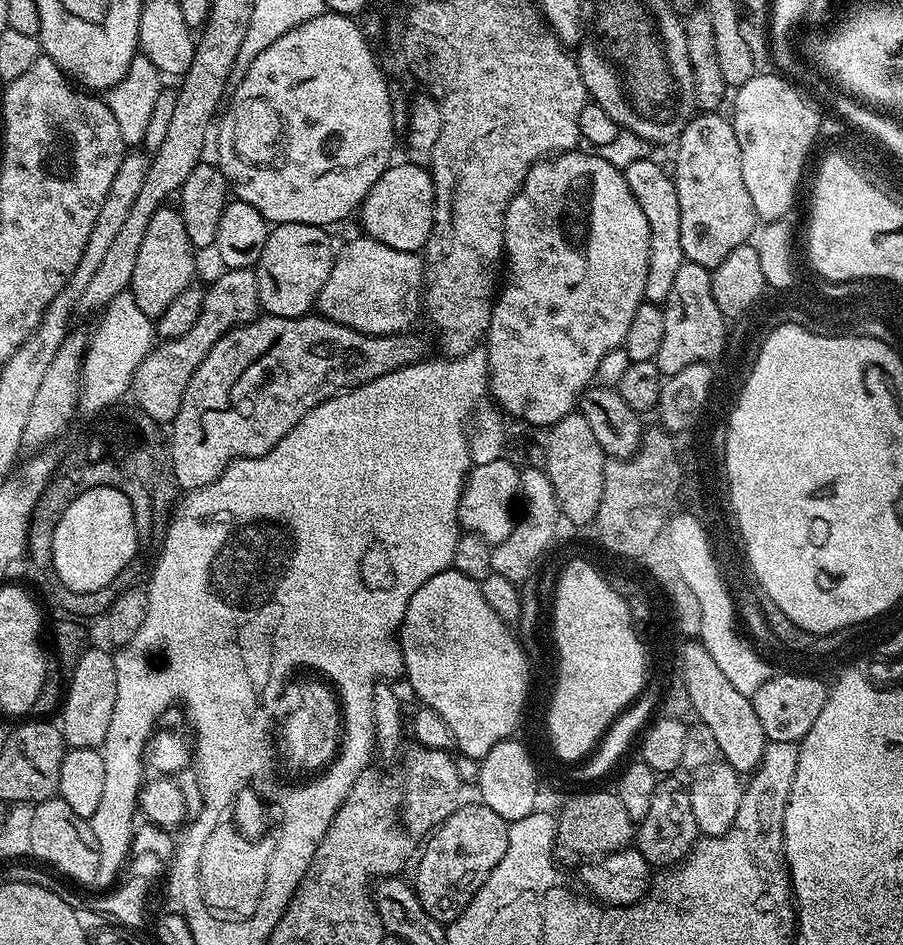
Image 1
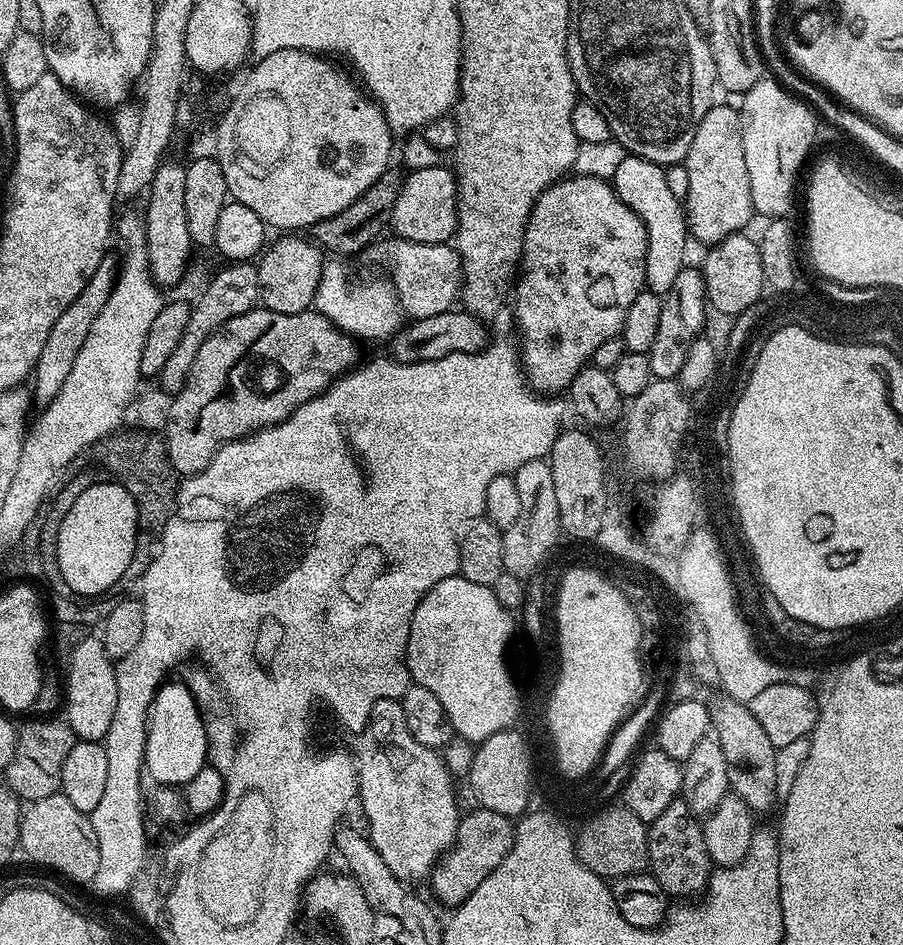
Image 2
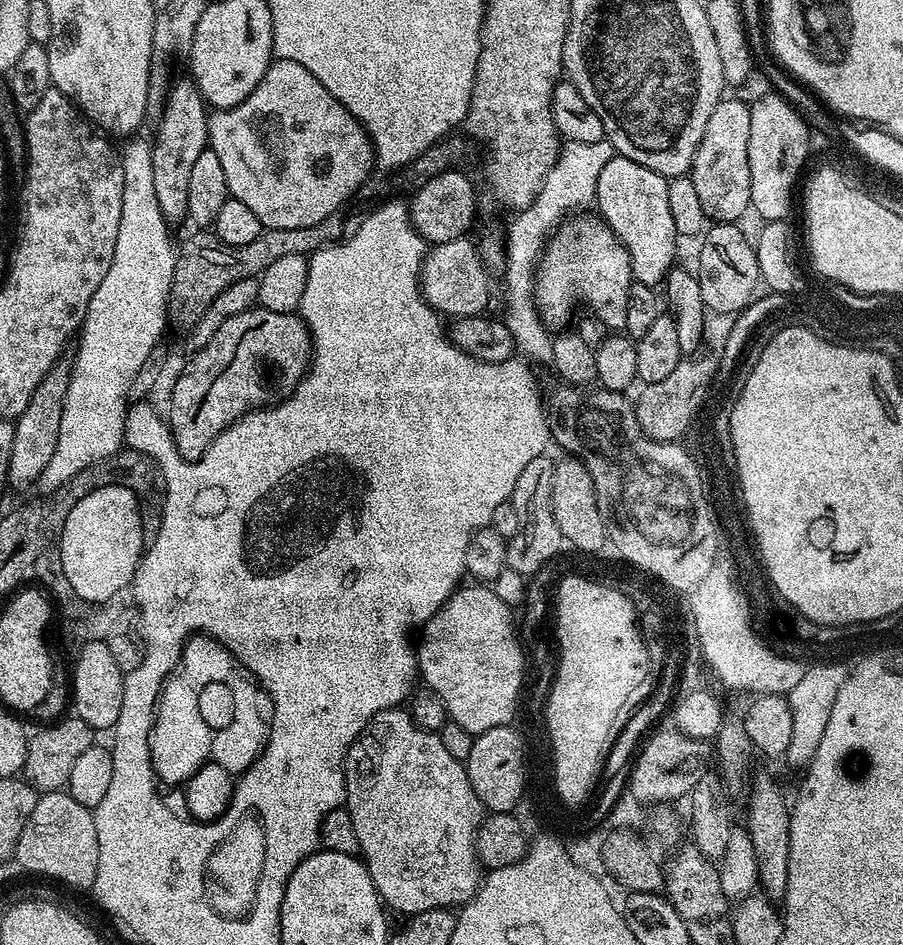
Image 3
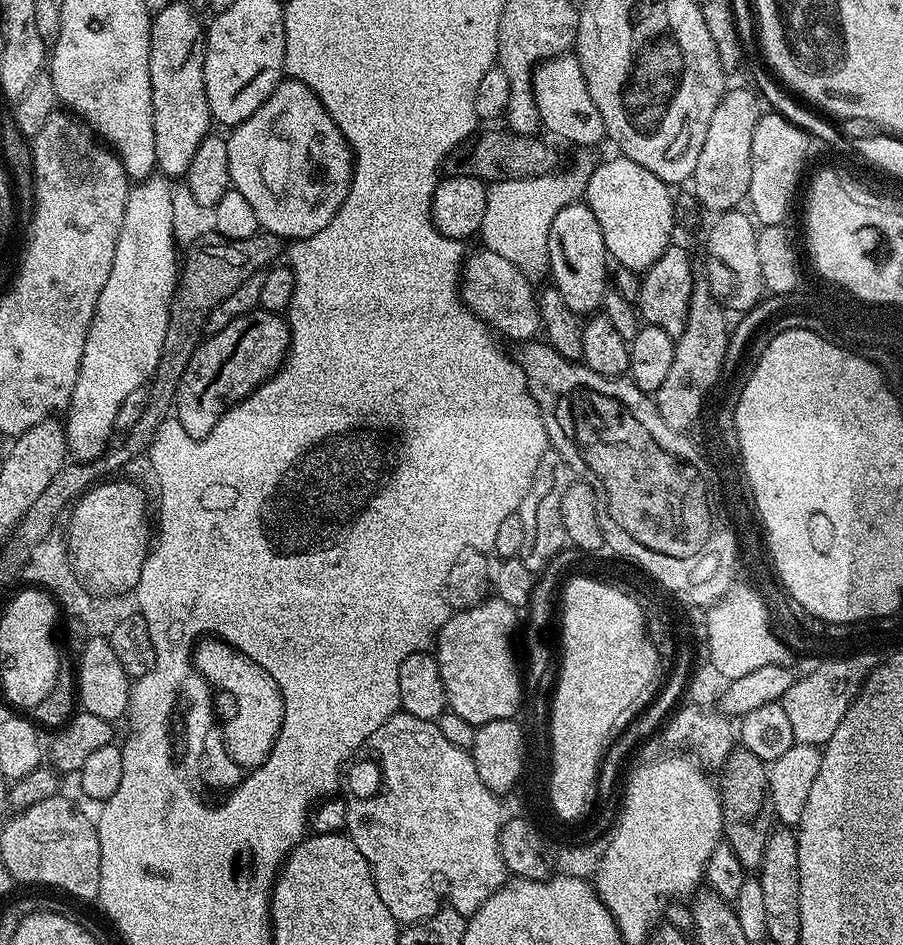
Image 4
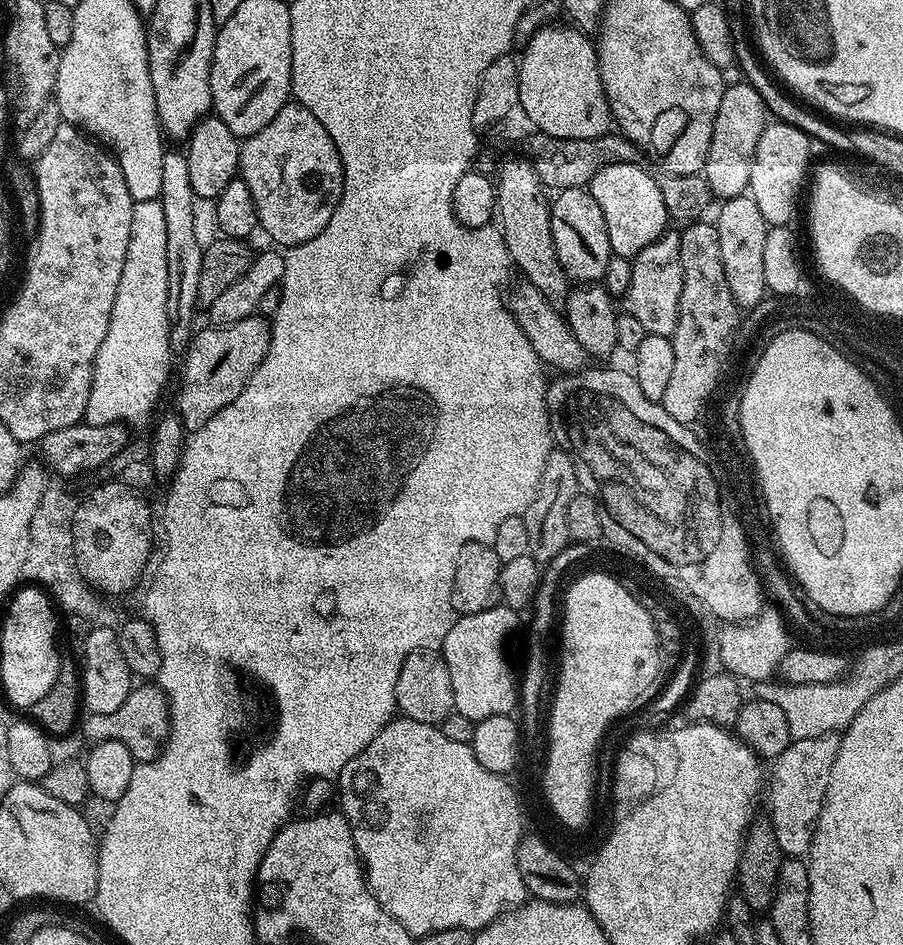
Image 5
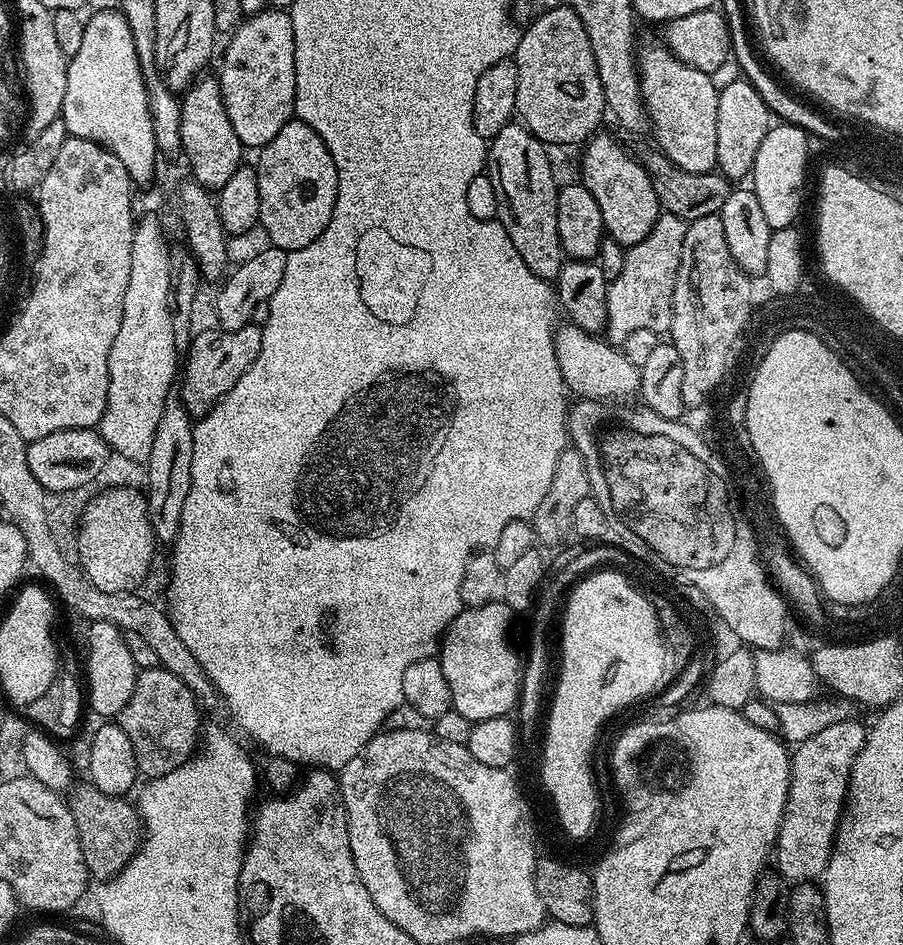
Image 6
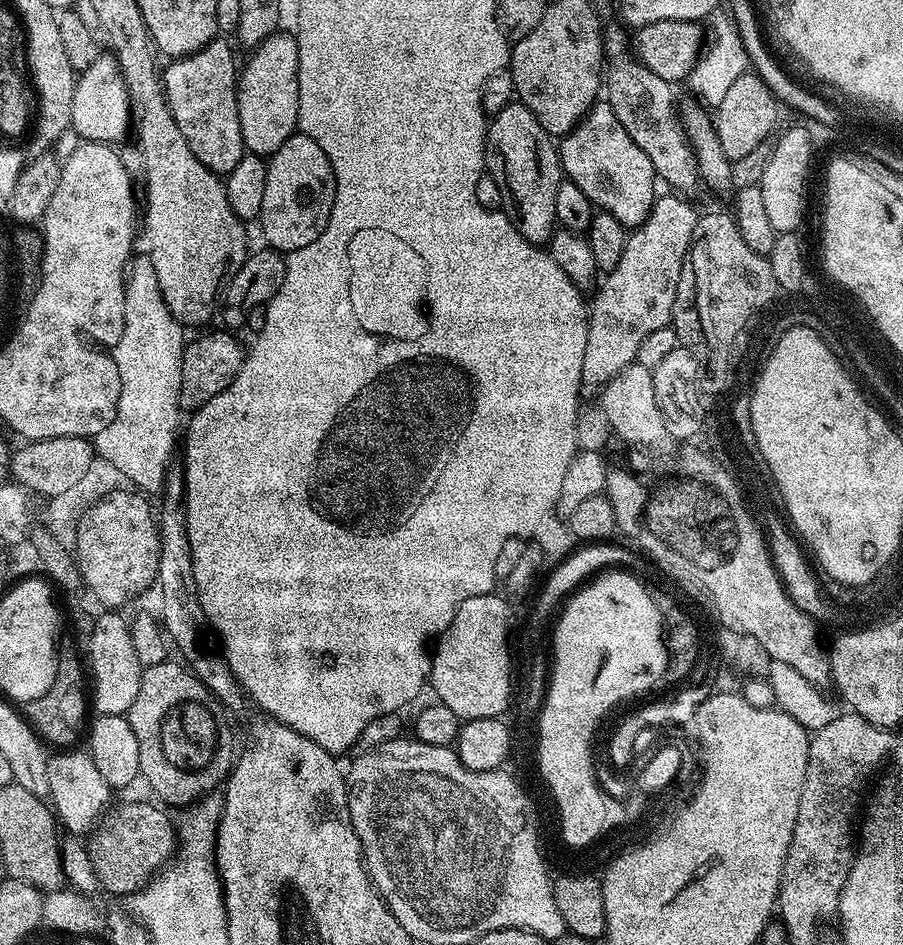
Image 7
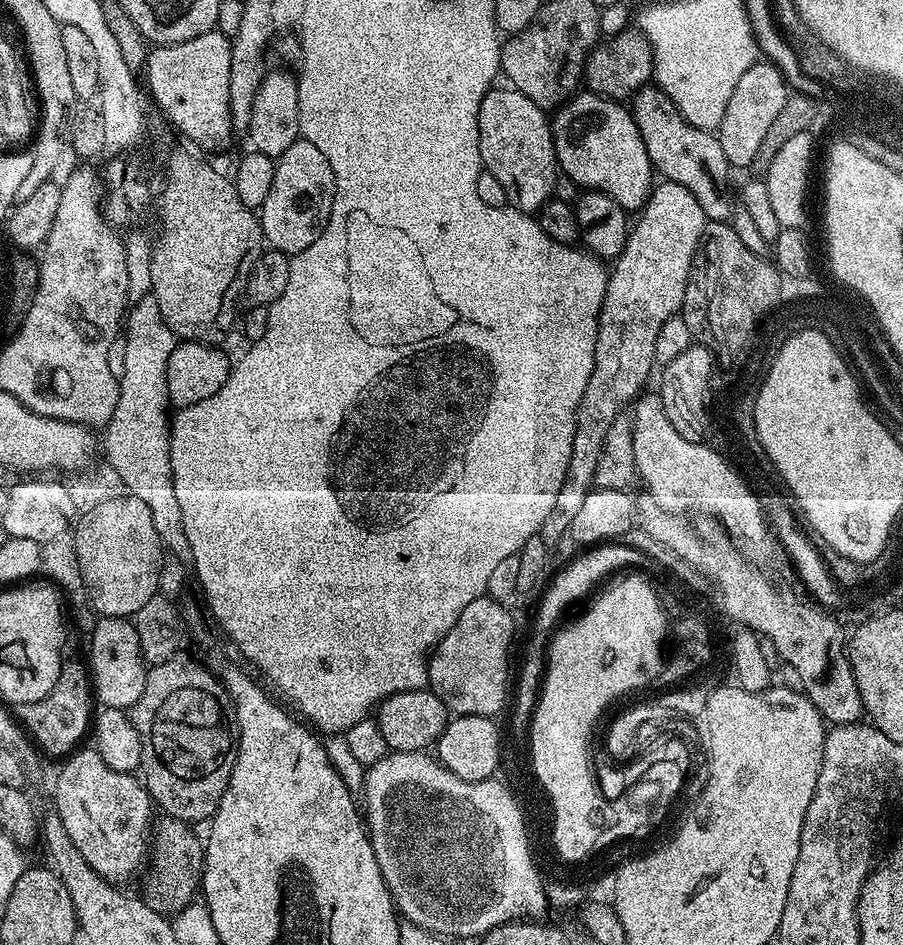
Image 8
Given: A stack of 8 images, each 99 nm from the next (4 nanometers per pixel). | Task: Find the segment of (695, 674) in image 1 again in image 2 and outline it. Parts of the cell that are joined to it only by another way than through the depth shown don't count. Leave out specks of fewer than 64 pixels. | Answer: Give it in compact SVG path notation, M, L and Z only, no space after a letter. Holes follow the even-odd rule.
M720 698L716 705L714 703L711 705L710 715L714 739L722 746L722 754L726 754L729 789L744 799L752 813L770 811L772 803L778 800L776 747L770 742L770 737L763 732L762 725L758 723L758 718L754 718L747 703Z

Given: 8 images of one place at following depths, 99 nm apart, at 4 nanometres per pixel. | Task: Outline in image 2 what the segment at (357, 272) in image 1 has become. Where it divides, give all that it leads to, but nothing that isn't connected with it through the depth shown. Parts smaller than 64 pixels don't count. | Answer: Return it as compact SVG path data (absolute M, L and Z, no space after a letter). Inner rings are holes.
M399 238L391 239L381 239L375 248L377 247L377 258L388 267L387 275L396 290L399 311L412 320L425 320L433 314L449 311L462 292L460 255L456 253L455 247L451 243L427 244Z

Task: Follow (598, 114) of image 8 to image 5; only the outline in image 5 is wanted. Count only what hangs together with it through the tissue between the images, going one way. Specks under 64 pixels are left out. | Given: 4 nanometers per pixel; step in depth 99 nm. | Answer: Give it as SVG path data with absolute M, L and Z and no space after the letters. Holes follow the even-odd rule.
M615 164L598 170L590 189L606 218L613 256L637 256L669 227L668 207L662 198L662 190L658 190L656 185L656 176L648 173L640 164Z

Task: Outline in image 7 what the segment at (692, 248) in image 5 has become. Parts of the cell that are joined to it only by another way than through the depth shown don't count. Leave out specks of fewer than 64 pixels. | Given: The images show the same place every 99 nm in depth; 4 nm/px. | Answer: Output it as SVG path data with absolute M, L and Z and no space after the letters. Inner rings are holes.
M731 211L697 215L694 234L682 262L682 274L678 278L678 290L674 298L670 326L676 331L677 341L684 346L705 344L710 351L720 352L735 342L736 335L751 322L755 312L762 311L777 296L778 285L768 258L746 246L736 225L735 215Z

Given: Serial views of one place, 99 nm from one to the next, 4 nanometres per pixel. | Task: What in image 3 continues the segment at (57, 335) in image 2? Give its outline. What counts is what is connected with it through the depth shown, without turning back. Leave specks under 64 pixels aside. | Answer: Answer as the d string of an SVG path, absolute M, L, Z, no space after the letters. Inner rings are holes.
M57 359L46 378L38 382L38 390L34 390L30 402L26 402L26 410L22 410L22 414L14 421L14 446L8 463L8 484L11 487L35 485L58 446L58 426L62 426L62 402L66 398L66 390L72 377L72 360L64 359Z

